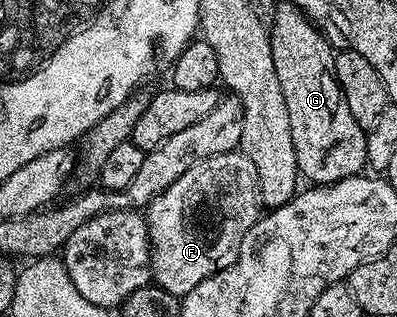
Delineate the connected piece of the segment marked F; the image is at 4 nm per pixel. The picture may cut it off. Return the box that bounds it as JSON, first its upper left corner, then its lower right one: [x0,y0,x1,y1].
[144,150,260,296]

